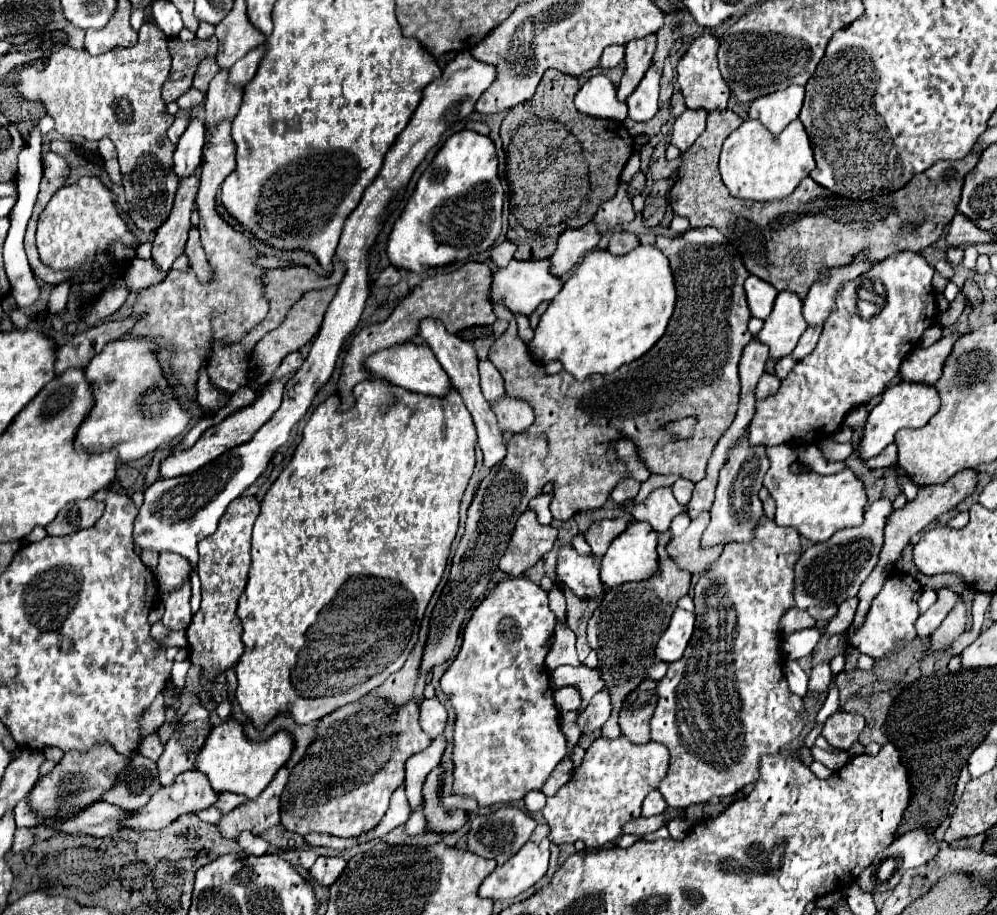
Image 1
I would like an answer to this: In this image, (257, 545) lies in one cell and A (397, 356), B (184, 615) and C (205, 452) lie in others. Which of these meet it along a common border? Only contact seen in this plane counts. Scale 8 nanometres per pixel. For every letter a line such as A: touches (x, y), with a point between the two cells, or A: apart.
A: touches (408, 389)
B: apart
C: apart

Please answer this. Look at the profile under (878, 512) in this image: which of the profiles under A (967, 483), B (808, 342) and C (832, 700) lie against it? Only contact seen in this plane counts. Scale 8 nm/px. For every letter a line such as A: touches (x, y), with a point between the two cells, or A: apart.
A: touches (879, 553)
B: apart
C: apart

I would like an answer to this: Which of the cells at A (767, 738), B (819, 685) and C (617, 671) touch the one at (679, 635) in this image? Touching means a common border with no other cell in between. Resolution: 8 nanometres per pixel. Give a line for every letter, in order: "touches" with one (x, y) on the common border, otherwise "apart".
A: touches (688, 640)
B: apart
C: touches (662, 633)

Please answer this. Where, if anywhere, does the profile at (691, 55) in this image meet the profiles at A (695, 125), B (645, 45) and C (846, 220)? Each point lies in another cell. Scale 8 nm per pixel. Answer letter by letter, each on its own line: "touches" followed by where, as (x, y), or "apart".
A: touches (698, 108)
B: apart
C: touches (717, 110)

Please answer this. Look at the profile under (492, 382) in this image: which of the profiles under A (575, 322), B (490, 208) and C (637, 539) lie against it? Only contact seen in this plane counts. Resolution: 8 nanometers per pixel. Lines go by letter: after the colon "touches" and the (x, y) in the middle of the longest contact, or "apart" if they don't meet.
A: apart
B: apart
C: apart

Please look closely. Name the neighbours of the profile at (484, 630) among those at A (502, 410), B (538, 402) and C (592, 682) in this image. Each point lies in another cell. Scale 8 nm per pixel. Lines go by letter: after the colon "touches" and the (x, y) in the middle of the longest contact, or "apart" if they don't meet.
A: apart
B: touches (472, 612)
C: touches (549, 680)

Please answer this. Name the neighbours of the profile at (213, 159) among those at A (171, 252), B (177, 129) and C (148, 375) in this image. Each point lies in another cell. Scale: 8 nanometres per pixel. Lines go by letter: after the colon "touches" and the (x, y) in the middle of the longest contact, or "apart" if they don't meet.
A: touches (198, 185)
B: apart
C: touches (144, 338)

